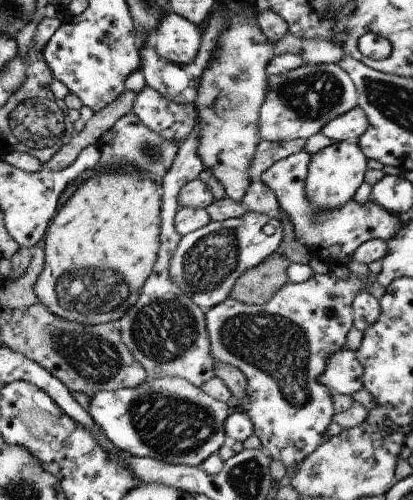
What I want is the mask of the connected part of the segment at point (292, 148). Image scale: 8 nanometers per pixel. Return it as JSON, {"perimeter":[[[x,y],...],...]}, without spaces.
{"perimeter":[[[304,138],[289,139],[283,142],[261,140],[252,158],[250,177],[252,180],[258,180],[263,172],[278,160],[303,151],[305,144],[307,144],[307,139]]]}

